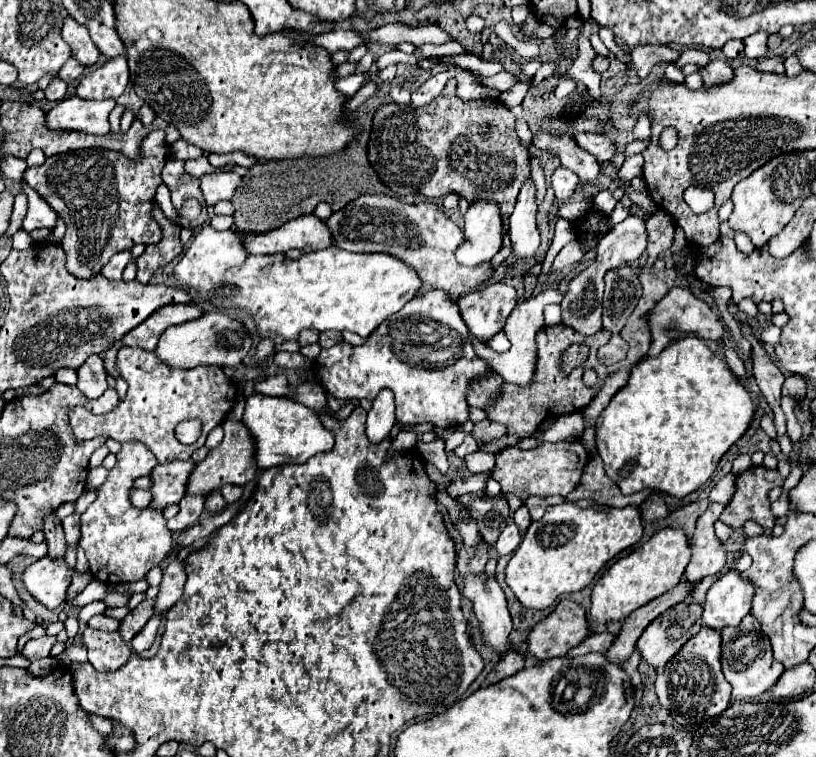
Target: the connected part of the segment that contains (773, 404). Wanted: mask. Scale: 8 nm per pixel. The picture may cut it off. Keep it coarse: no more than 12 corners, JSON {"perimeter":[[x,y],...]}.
{"perimeter":[[740,323],[752,343],[752,365],[756,383],[774,411],[778,437],[786,433],[780,391],[784,375],[750,325]]}

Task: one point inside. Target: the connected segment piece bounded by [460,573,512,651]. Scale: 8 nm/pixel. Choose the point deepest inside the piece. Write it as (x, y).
(488, 600)

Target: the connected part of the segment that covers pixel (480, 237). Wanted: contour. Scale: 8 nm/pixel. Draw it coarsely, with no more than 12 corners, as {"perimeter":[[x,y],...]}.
{"perimeter":[[496,201],[470,203],[462,265],[490,261],[502,247]]}

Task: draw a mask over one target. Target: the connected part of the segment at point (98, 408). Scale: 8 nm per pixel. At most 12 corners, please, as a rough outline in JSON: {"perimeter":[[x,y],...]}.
{"perimeter":[[108,389],[84,407],[96,415],[112,411],[118,405],[116,389]]}

